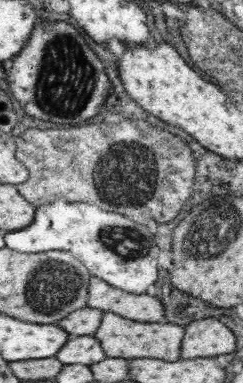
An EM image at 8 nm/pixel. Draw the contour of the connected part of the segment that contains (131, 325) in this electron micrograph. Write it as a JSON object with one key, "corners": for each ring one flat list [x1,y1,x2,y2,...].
{"corners":[[113,313,103,315,103,323,95,337,101,341,105,353,109,357,123,357,123,359,139,359,139,357,151,357,151,359,163,359,173,363,179,359,181,339,183,339,183,327,171,325,171,323,139,323,131,319,123,319]]}

